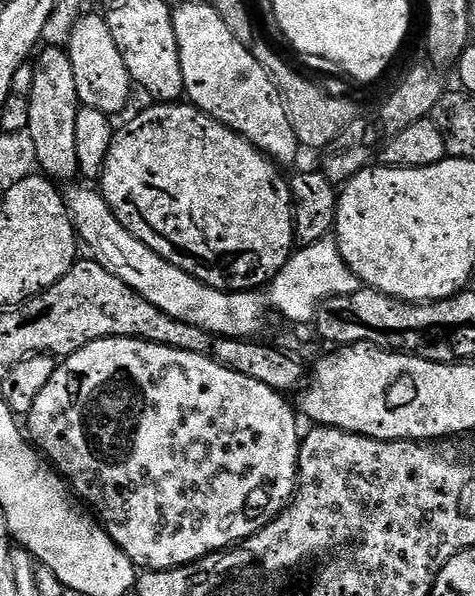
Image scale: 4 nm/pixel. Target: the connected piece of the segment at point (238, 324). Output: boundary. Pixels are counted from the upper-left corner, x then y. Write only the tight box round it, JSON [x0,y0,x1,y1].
[64,187,271,339]

